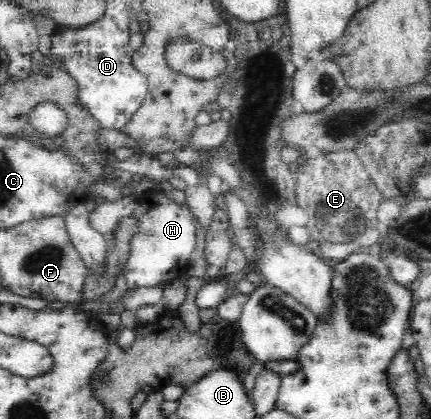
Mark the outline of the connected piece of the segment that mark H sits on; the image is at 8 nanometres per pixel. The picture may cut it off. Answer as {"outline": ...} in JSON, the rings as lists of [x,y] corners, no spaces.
{"outline":[[[157,185],[154,190],[146,190],[136,195],[137,209],[130,217],[136,217],[138,225],[130,236],[130,251],[123,267],[126,283],[130,288],[166,285],[184,276],[192,253],[196,249],[196,223],[186,204],[176,203],[166,193],[165,185]]]}

